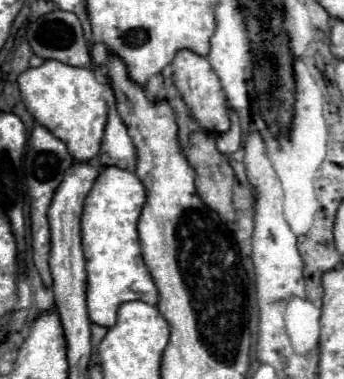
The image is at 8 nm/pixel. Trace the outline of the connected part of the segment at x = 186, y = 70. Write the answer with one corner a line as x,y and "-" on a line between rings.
183,49
175,55
173,63
173,81
175,87
179,89
187,109
191,111
191,115
199,121
199,125
203,129
207,129
209,133
223,133
229,129
229,117
227,117
227,101
225,101
225,93
223,87
219,83
219,77
215,75
215,71
211,69
209,61
189,49

